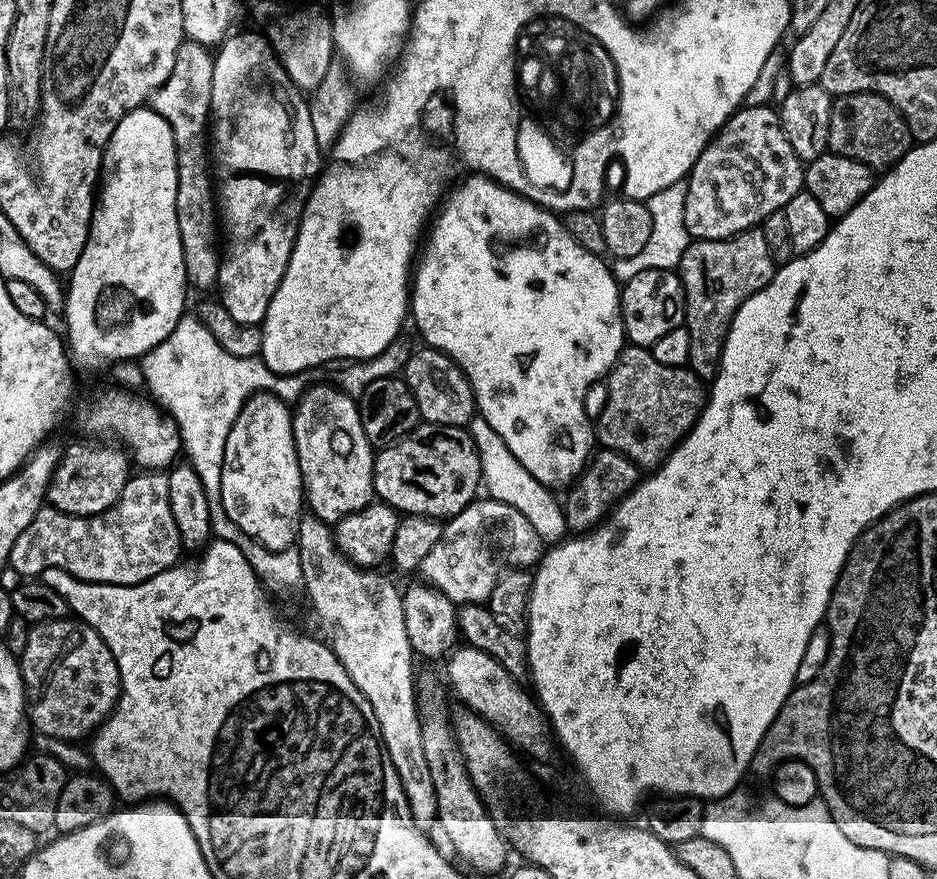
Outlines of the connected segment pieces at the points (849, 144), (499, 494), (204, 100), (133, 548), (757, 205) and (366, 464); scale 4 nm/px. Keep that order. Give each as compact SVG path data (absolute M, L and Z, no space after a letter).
M855 92L833 99L828 146L835 155L857 160L873 170L887 170L911 150L914 141L903 114L889 100L877 92Z
M473 416L470 431L476 452L480 455L483 491L491 499L506 506L514 506L514 510L518 510L522 518L526 518L526 522L534 526L534 534L538 534L538 538L545 545L555 546L561 543L569 535L569 530L564 517L564 506L557 493L538 482L538 478L534 478L534 474L530 474L530 470L526 470L526 466L522 466L522 462L518 462L514 454L510 454L510 446L506 446L506 442L498 438L498 430L494 430L494 426L490 426L490 422L486 422L483 416Z
M185 42L176 55L176 65L166 82L150 97L150 107L170 126L174 134L174 146L180 144L180 136L196 132L200 128L200 160L210 160L210 113L212 110L212 61L213 53L203 44Z
M144 470L139 474L141 476L133 475L128 479L122 494L112 507L106 509L105 512L99 512L96 516L71 516L51 506L41 507L40 511L36 513L36 517L30 522L30 526L26 526L26 530L22 530L22 534L18 534L18 542L14 542L14 546L8 552L7 563L21 578L36 578L43 574L47 568L61 568L66 570L69 576L79 580L89 580L92 584L140 584L143 580L154 578L154 574L177 567L179 560L176 559L179 558L180 552L182 553L182 545L178 526L174 526L174 514L170 510L170 486L167 475L160 470Z
M744 106L734 113L723 128L702 150L686 177L686 230L692 240L725 240L763 225L765 218L779 212L804 188L805 165L786 142L780 113L772 106Z
M331 383L328 384L316 384L313 388L311 385L305 391L292 412L292 433L298 454L300 476L304 480L307 507L308 504L312 507L309 508L311 515L317 516L325 524L332 526L339 522L342 517L354 514L373 503L372 462L374 445L368 441L362 430L357 401L351 400L341 388L335 387Z

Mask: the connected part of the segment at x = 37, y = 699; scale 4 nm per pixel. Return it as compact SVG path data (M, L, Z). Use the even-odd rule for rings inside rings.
M61 618L58 620L51 620L46 625L46 632L42 636L36 634L29 635L26 644L26 650L18 657L20 665L20 677L24 680L24 691L26 693L27 703L30 705L30 724L37 728L44 736L49 736L52 740L80 740L91 737L96 729L112 715L117 700L120 699L120 671L116 665L114 654L106 646L106 642L99 636L99 634L89 628L83 620L79 618Z

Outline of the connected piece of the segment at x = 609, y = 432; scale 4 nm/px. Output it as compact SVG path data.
M625 346L606 377L607 384L608 397L600 408L600 417L597 420L595 417L594 420L595 439L603 447L630 458L641 470L655 470L664 463L664 459L671 454L672 449L696 425L706 403L705 385L691 368L662 366L662 362L658 362L658 358L654 358L654 354L647 348Z

